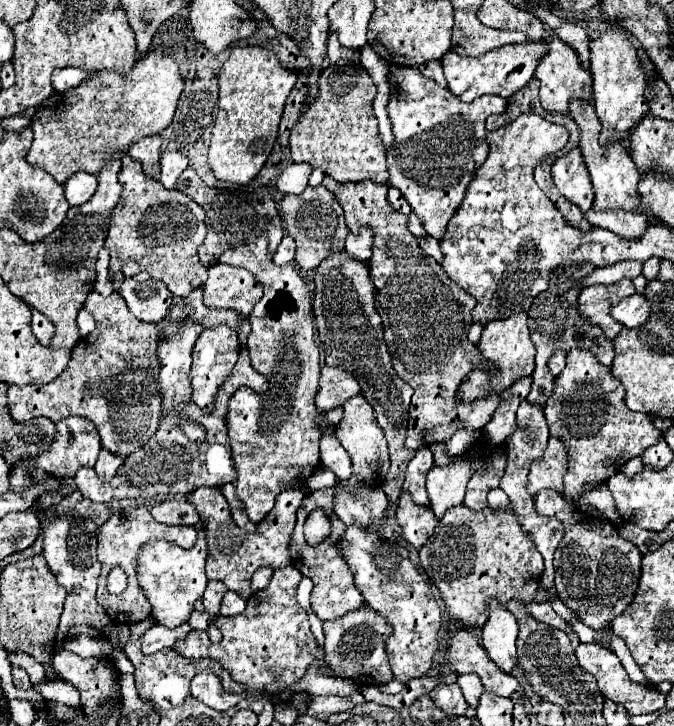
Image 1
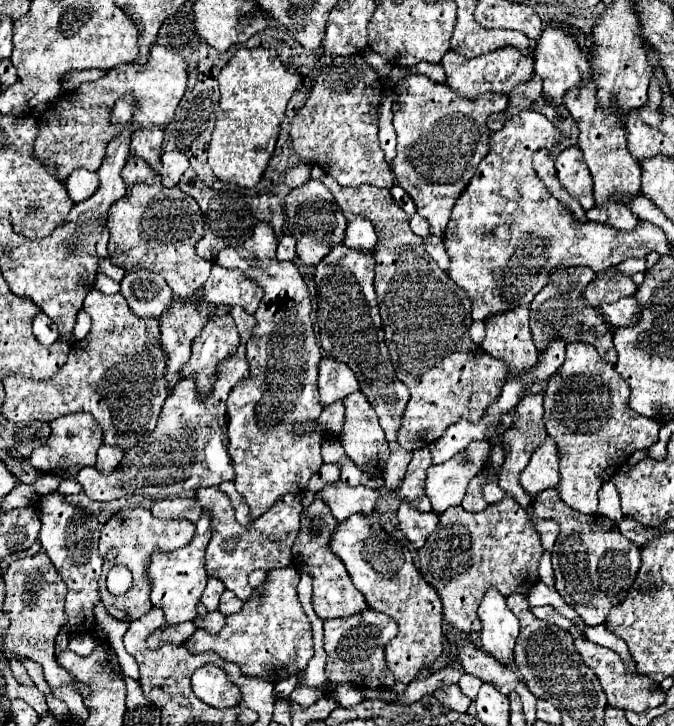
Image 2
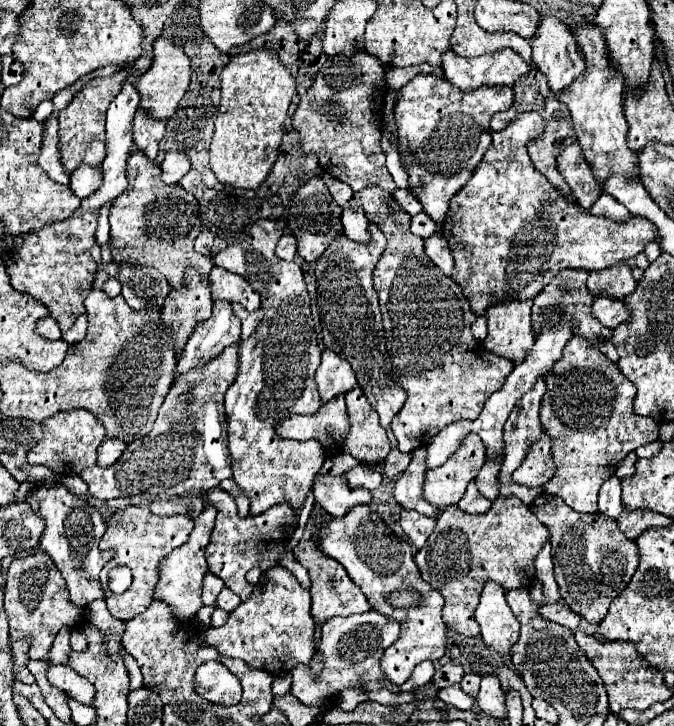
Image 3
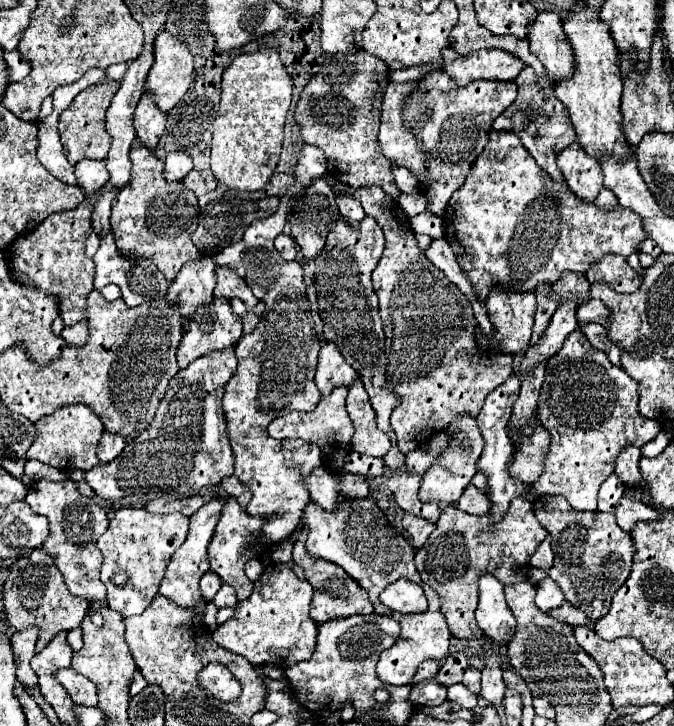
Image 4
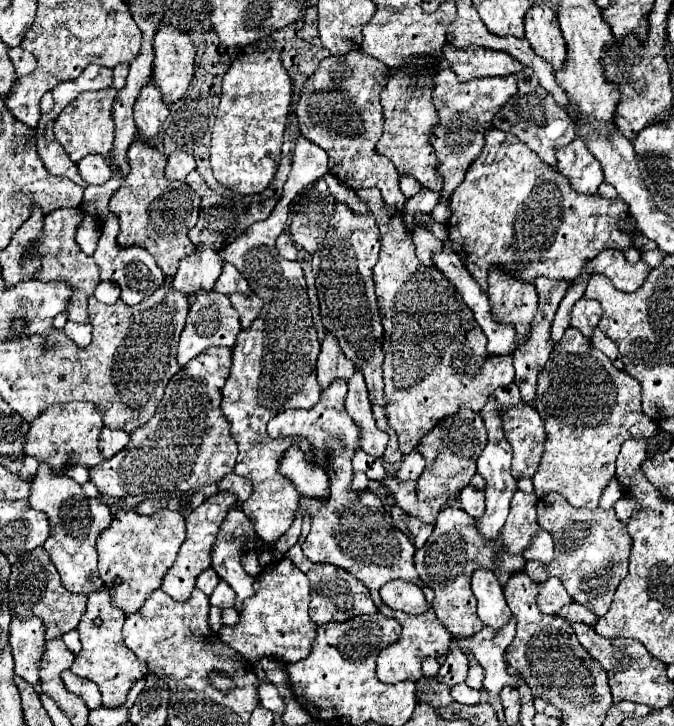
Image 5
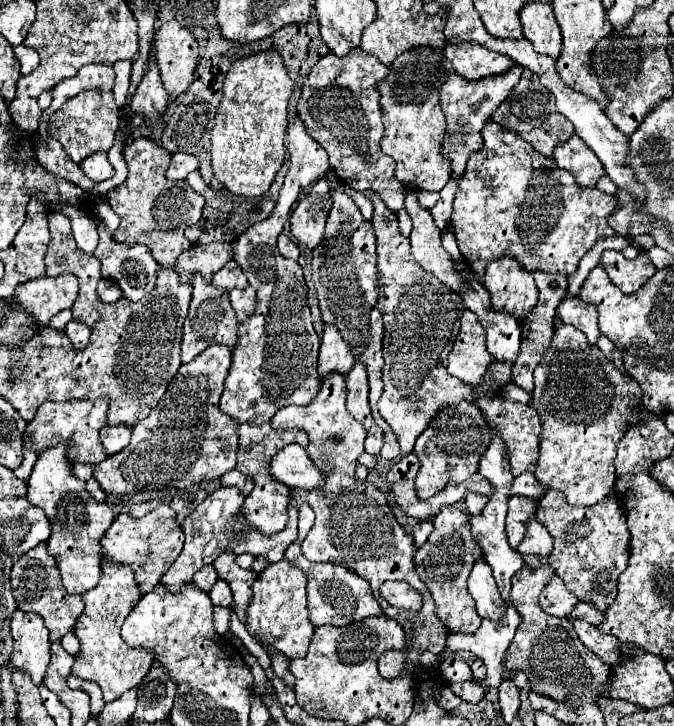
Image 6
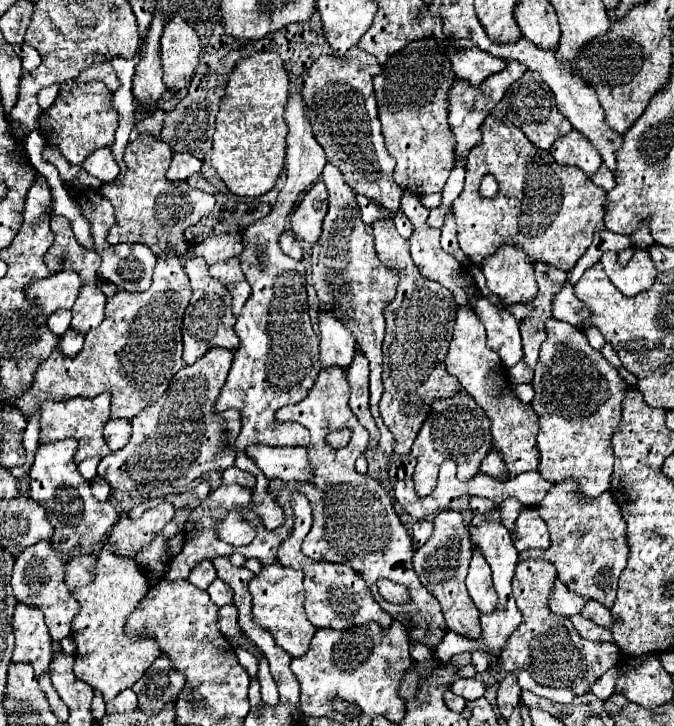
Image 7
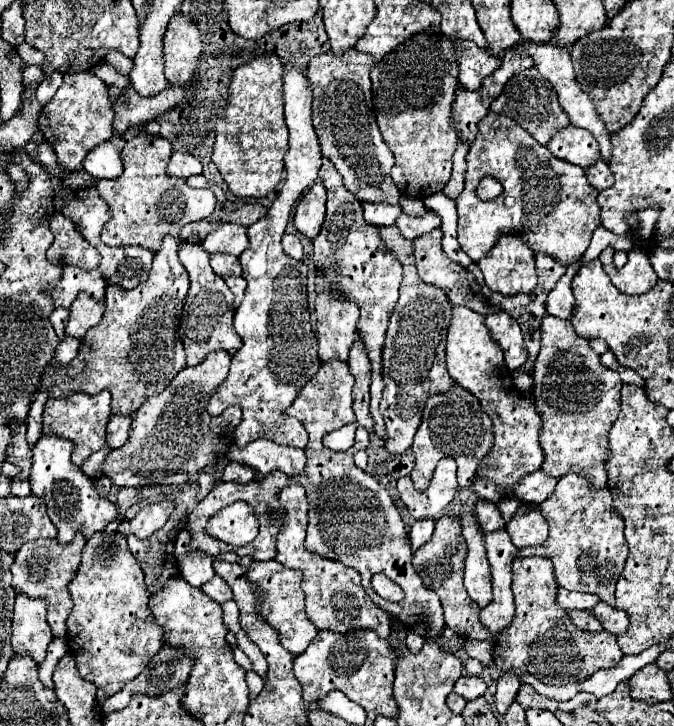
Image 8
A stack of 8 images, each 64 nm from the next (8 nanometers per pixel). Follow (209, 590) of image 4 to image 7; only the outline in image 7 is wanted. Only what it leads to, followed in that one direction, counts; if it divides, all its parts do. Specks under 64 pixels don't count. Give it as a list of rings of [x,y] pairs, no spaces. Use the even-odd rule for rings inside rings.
[[[202,562],[200,566],[196,566],[188,578],[188,582],[192,582],[194,586],[198,586],[200,590],[206,590],[208,584],[212,584],[212,580],[216,578],[216,570],[212,566],[212,562]]]

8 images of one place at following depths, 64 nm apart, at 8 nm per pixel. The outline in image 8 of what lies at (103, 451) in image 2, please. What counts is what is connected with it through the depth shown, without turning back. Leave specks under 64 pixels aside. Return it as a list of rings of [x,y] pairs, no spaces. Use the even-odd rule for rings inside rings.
[[[112,416],[108,426],[106,426],[106,442],[112,450],[120,448],[126,440],[128,440],[128,432],[130,432],[130,422],[132,418],[130,416]]]

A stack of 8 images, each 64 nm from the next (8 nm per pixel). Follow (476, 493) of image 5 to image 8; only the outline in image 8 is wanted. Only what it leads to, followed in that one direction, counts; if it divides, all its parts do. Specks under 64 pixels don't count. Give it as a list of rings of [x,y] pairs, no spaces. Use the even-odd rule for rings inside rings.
[[[478,500],[476,502],[476,518],[478,518],[478,524],[482,526],[482,530],[486,532],[492,532],[492,530],[500,530],[504,528],[504,520],[496,508],[494,502],[488,502],[488,500]]]

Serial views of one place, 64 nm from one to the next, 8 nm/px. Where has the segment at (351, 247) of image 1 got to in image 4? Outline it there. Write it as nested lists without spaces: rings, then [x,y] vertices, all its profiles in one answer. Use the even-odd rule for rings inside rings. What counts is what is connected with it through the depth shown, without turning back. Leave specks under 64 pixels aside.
[[[338,194],[336,196],[336,202],[338,202],[338,208],[340,208],[340,214],[346,216],[346,222],[348,224],[354,224],[358,226],[360,220],[366,216],[360,202],[356,202],[352,196],[346,196],[346,194]]]

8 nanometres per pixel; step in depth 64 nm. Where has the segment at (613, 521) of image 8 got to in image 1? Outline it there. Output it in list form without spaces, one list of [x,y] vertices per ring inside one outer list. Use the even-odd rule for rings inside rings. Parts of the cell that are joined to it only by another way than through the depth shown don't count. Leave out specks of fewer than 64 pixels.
[[[554,490],[536,494],[536,512],[558,518],[566,526],[566,536],[554,554],[558,598],[592,630],[610,630],[612,618],[622,614],[636,594],[640,582],[640,550],[620,538],[612,522],[580,512]]]

